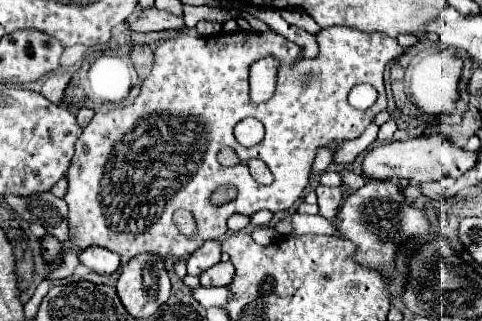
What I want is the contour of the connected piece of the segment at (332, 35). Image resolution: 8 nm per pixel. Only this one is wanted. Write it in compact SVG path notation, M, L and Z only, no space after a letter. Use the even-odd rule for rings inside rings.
M330 27L330 29L322 29L322 31L316 35L316 41L318 41L318 47L320 47L318 57L314 57L314 59L300 59L298 63L296 63L296 57L298 57L298 53L300 53L298 45L292 43L292 41L288 41L288 39L282 37L282 35L274 33L274 31L266 31L266 33L252 33L252 31L246 33L246 31L238 31L238 33L220 33L220 35L208 35L208 37L204 37L204 35L196 33L196 31L180 31L176 37L172 37L172 39L168 39L168 41L160 43L160 45L154 49L156 63L154 63L154 67L152 67L152 73L150 73L150 77L144 81L144 85L142 85L140 95L136 97L136 101L134 101L132 105L120 107L120 109L112 109L110 113L96 113L94 119L84 127L84 131L82 131L78 143L76 143L76 153L74 153L72 165L70 165L68 175L66 175L66 179L68 179L68 193L66 193L64 199L66 199L68 209L70 209L70 211L68 211L70 237L72 237L72 241L80 247L80 251L86 249L86 247L90 247L90 245L100 245L100 247L106 247L106 249L118 253L124 261L128 261L128 259L132 259L134 255L140 255L140 253L156 253L156 255L162 255L162 257L180 259L180 257L188 257L190 253L194 253L206 239L218 239L218 237L222 237L222 235L226 233L226 221L228 221L228 217L234 215L234 213L254 215L254 213L260 211L260 209L268 209L268 211L272 211L272 213L288 211L288 209L302 197L302 191L304 191L304 187L308 185L310 167L312 167L312 163L314 163L314 157L316 157L316 153L318 153L318 149L328 147L328 145L334 143L334 141L350 141L350 139L360 137L360 135L364 133L364 129L372 123L372 119L374 119L380 111L386 109L386 91L384 91L382 75L384 75L386 65L388 65L390 61L398 59L398 57L404 53L404 49L398 45L398 41L396 41L394 37L382 35L382 33L376 33L376 31L374 31L374 33L364 33L364 31L358 31L358 29L354 29L354 27ZM270 55L272 55L274 59L278 59L276 91L274 91L274 95L272 95L268 101L256 105L256 103L252 103L252 99L250 99L250 83L248 83L250 65L256 63L258 59L270 57ZM358 83L368 83L368 85L372 85L372 87L378 91L378 101L376 101L370 109L360 111L360 109L350 107L350 103L348 103L348 93L350 93L350 89L352 89L354 85L358 85ZM244 117L256 117L256 119L260 119L260 121L264 123L266 135L264 135L264 139L262 139L258 145L254 145L254 147L242 147L242 145L234 139L234 125L236 125L238 121L242 121ZM222 147L232 147L232 149L236 149L236 153L238 153L238 157L240 157L242 161L246 161L246 159L250 159L250 157L262 159L262 161L270 167L270 171L274 173L274 183L268 185L268 187L256 183L256 181L252 179L252 175L248 173L248 167L246 167L246 165L222 167L222 165L218 163L218 159L216 159L216 155L218 155L218 151L220 151ZM220 185L234 185L234 187L238 189L238 197L236 197L232 203L226 203L226 205L222 205L222 207L216 207L216 205L210 203L210 195L212 195ZM180 207L190 209L192 215L194 215L194 221L196 221L196 235L194 235L194 237L186 237L184 233L180 233L178 229L174 229L172 213L174 213L176 209L180 209Z

